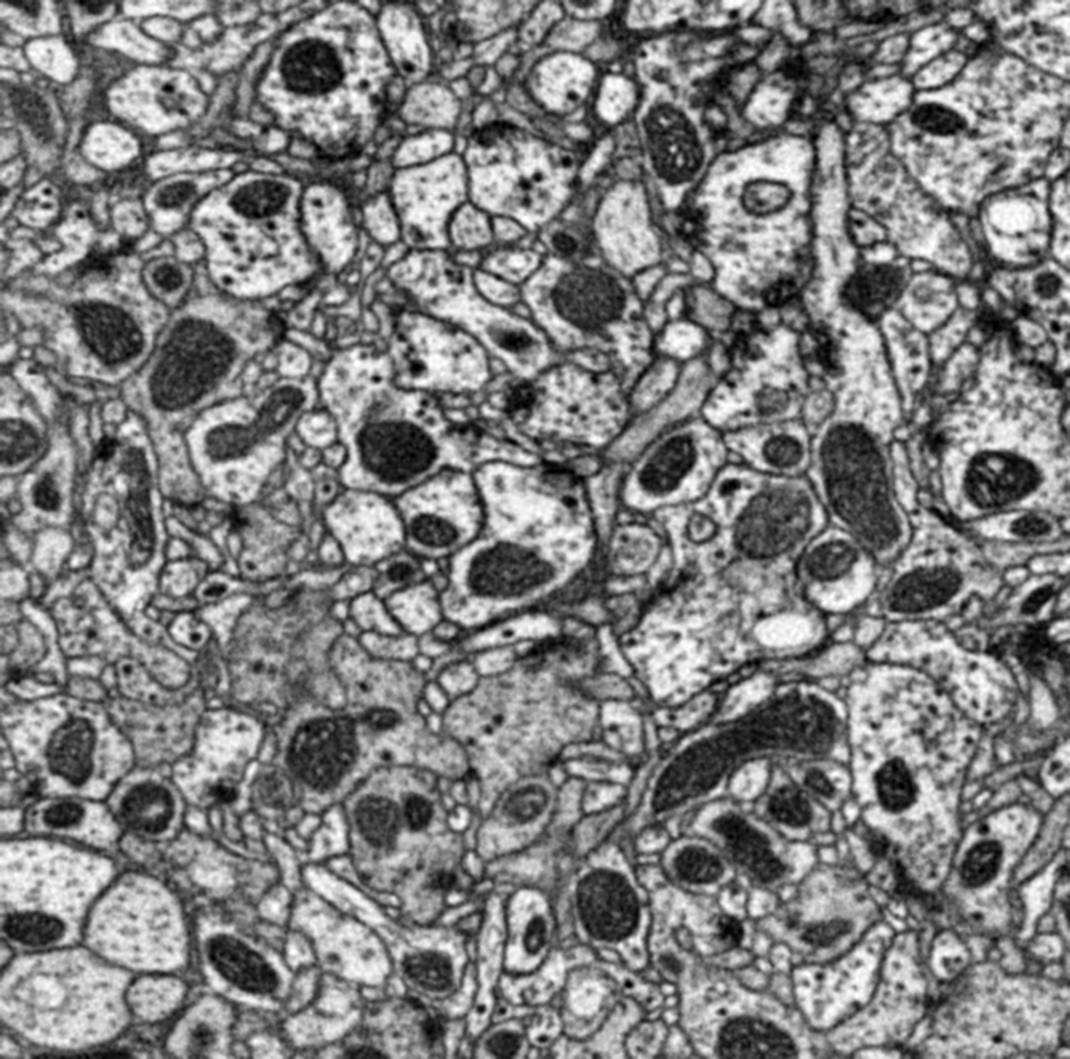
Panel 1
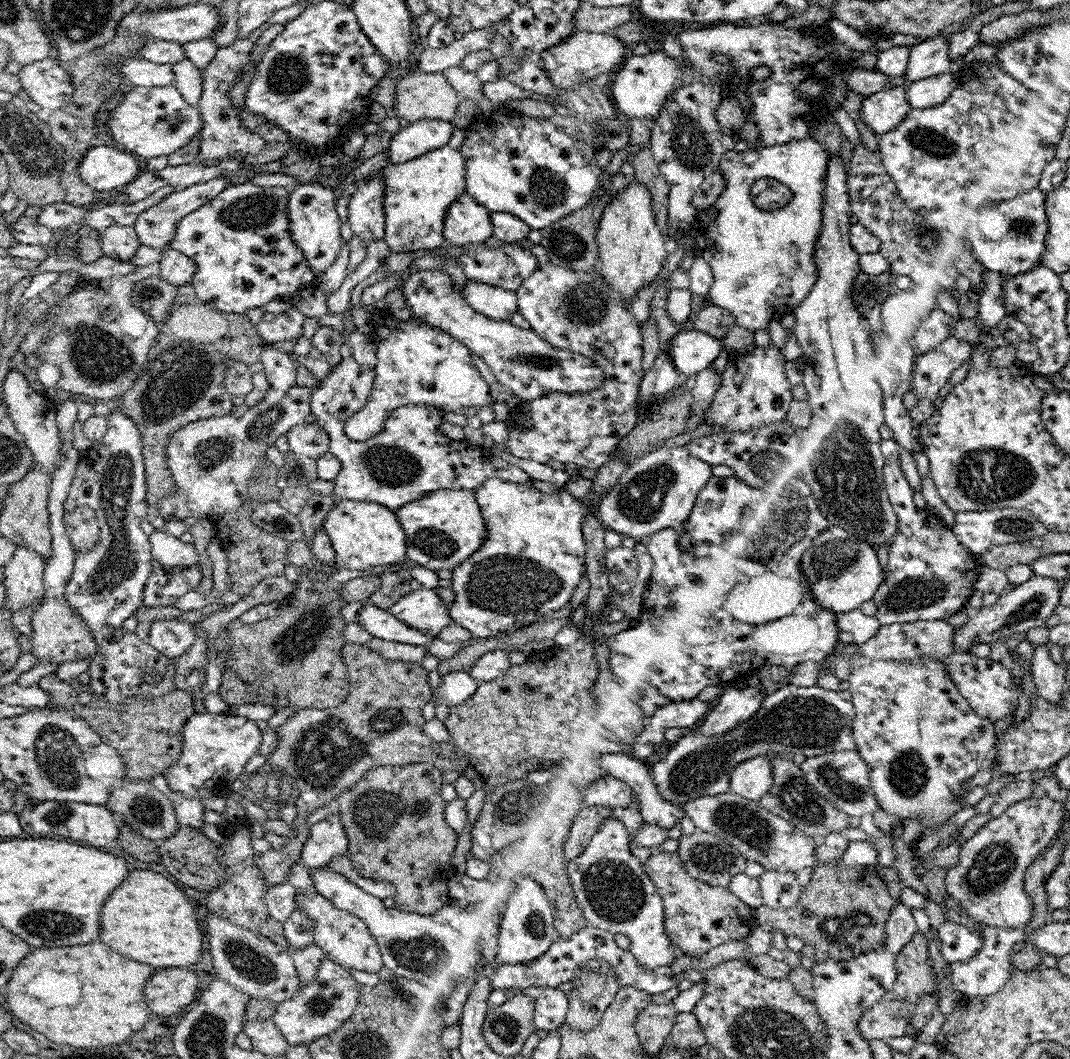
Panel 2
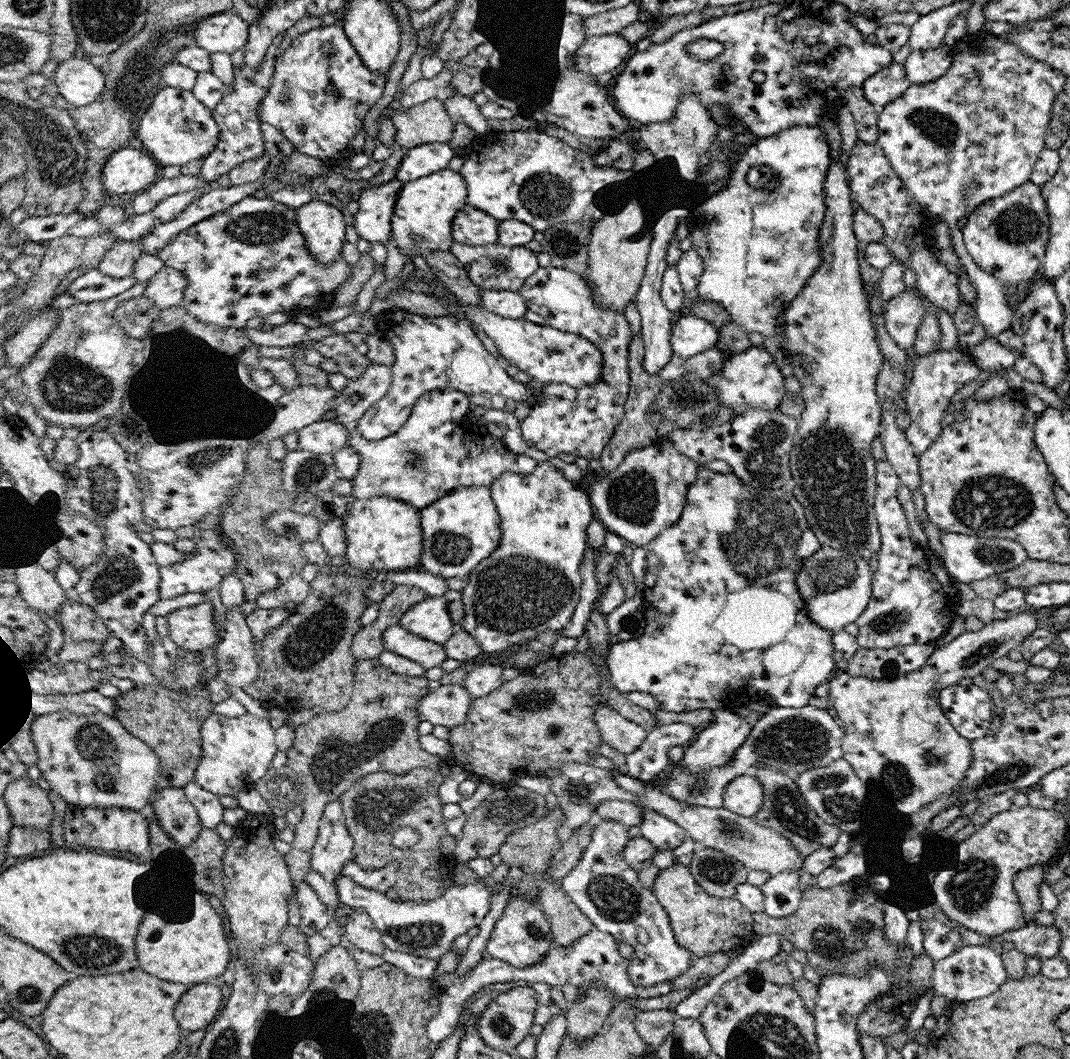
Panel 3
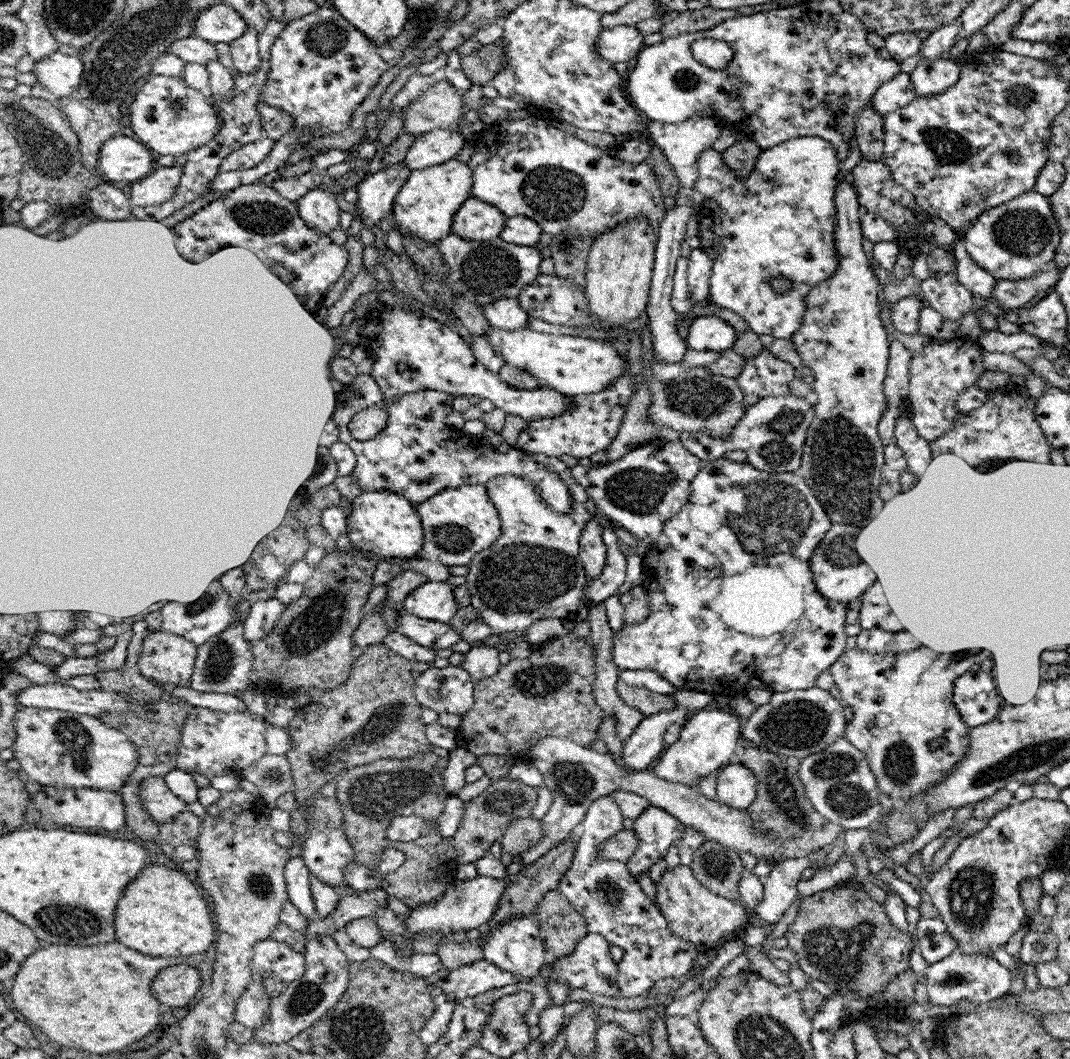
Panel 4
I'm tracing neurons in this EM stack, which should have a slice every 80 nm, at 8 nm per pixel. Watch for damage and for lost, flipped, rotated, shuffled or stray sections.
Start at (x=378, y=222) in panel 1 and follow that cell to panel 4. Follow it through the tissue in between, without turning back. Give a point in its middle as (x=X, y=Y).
(x=377, y=193)

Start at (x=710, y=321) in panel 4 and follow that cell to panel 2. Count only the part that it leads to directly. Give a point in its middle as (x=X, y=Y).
(x=692, y=352)

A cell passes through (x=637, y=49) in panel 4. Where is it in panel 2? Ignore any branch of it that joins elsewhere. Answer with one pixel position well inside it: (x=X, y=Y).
(x=588, y=54)

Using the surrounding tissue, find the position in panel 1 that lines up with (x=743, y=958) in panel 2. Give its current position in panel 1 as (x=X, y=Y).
(x=728, y=970)

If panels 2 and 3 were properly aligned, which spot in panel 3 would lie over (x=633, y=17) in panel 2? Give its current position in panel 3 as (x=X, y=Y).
(x=628, y=19)

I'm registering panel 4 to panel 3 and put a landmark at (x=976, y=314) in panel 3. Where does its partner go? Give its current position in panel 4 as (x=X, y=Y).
(x=979, y=310)

